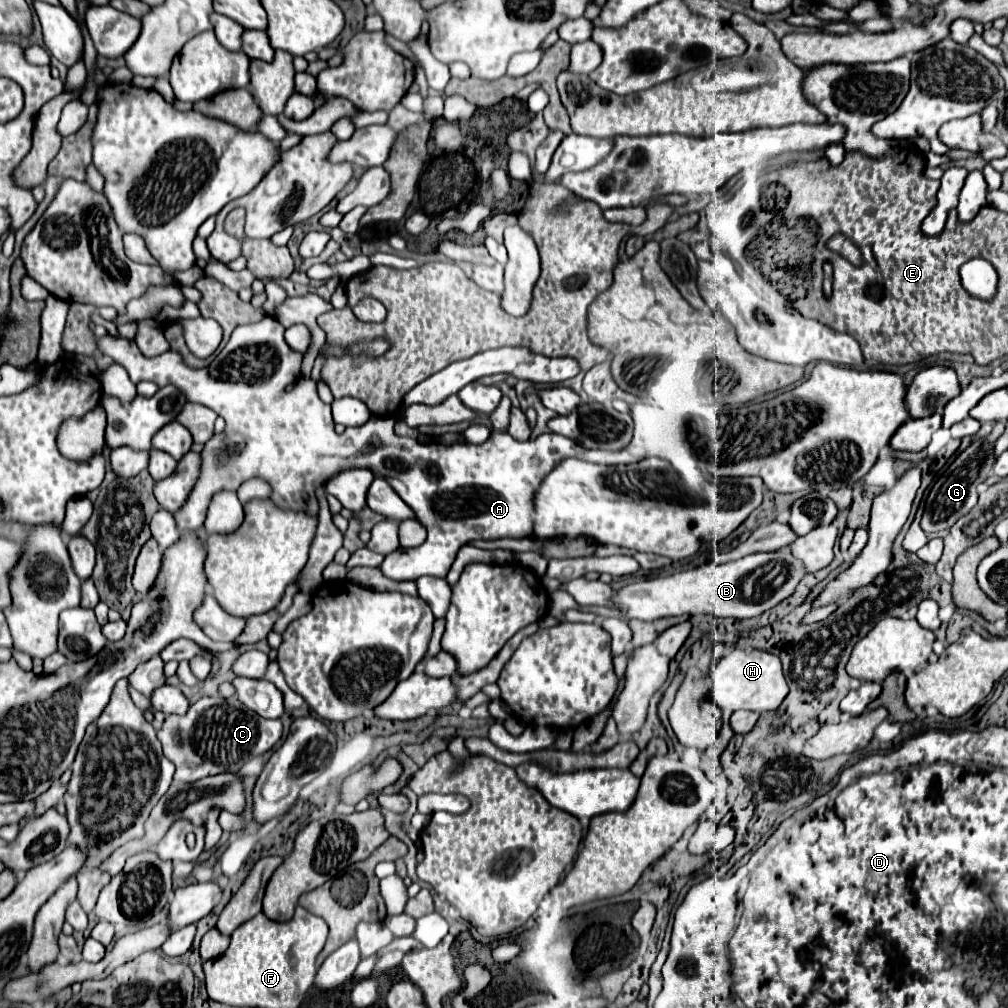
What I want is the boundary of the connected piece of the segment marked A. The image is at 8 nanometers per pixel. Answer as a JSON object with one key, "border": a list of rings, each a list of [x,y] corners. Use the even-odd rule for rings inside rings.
{"border":[[[265,316],[263,322],[255,322],[249,326],[239,326],[233,330],[231,344],[223,348],[215,360],[205,366],[205,368],[189,368],[181,356],[173,350],[167,350],[165,354],[147,358],[141,354],[137,348],[135,340],[127,338],[115,338],[115,336],[101,336],[97,338],[97,346],[103,354],[111,356],[117,364],[121,364],[129,378],[137,384],[139,380],[151,380],[159,388],[173,384],[181,394],[185,394],[187,402],[199,402],[209,408],[213,408],[219,416],[225,418],[225,430],[219,436],[209,440],[209,450],[207,444],[201,450],[201,468],[199,468],[199,478],[189,492],[189,498],[185,504],[173,512],[175,522],[179,532],[191,532],[203,528],[205,516],[207,516],[207,506],[213,498],[213,494],[221,490],[237,490],[245,480],[249,478],[263,478],[271,486],[271,502],[279,506],[281,510],[297,510],[297,512],[307,512],[315,516],[315,504],[309,504],[309,498],[315,498],[317,486],[325,486],[333,476],[337,476],[343,470],[349,468],[369,468],[375,476],[381,476],[389,482],[389,486],[407,502],[413,510],[419,522],[427,528],[427,540],[423,546],[417,548],[413,558],[415,570],[411,568],[409,572],[401,568],[399,556],[407,556],[393,552],[385,556],[381,570],[385,576],[397,580],[417,580],[423,574],[429,576],[441,576],[445,578],[457,550],[467,544],[469,540],[499,540],[499,538],[529,538],[533,536],[533,518],[535,518],[535,492],[539,490],[543,478],[565,458],[579,458],[587,460],[593,464],[605,464],[605,466],[615,466],[615,464],[633,464],[649,456],[659,454],[659,414],[651,414],[651,404],[637,402],[631,406],[631,416],[635,420],[635,436],[631,444],[619,452],[601,452],[601,450],[587,450],[573,440],[561,436],[561,434],[541,434],[535,440],[519,442],[511,438],[509,434],[493,434],[485,444],[453,444],[453,446],[443,446],[443,444],[425,444],[415,438],[407,436],[397,436],[393,432],[395,418],[391,416],[371,416],[367,424],[359,428],[345,428],[343,434],[337,434],[333,428],[333,418],[331,418],[331,408],[329,404],[321,402],[317,396],[316,383],[304,378],[301,374],[303,355],[287,346],[283,338],[285,328],[271,316]],[[257,376],[271,376],[257,382]],[[217,442],[217,450],[211,450],[211,446]]]}

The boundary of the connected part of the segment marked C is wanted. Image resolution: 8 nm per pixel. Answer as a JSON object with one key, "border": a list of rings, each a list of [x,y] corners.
{"border":[[[201,696],[183,716],[167,714],[163,726],[157,730],[163,754],[175,764],[175,780],[179,782],[195,782],[221,772],[237,772],[247,758],[269,752],[281,740],[281,734],[281,720],[261,718],[247,710],[237,698],[225,700],[221,696]]]}

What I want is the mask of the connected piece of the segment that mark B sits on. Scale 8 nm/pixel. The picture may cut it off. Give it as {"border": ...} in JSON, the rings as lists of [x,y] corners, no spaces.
{"border":[[[789,548],[777,552],[755,552],[727,564],[707,562],[699,568],[677,572],[665,578],[639,580],[615,594],[615,606],[625,610],[627,618],[655,620],[681,614],[713,614],[717,618],[755,618],[791,596],[805,576],[805,566]]]}

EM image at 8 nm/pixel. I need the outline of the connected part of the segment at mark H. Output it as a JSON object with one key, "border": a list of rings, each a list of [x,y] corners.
{"border":[[[735,648],[731,654],[721,658],[711,666],[711,698],[717,702],[717,706],[723,712],[735,712],[735,710],[775,710],[785,700],[789,686],[783,676],[781,660],[779,656],[767,652],[767,650],[741,650]]]}

